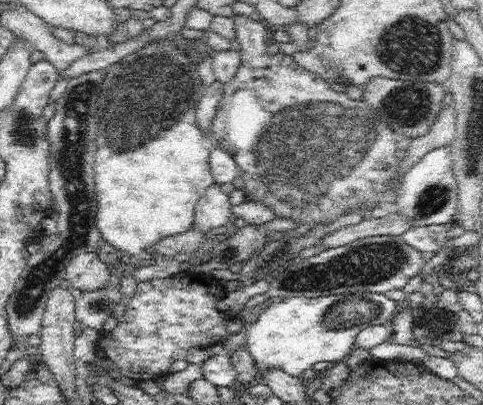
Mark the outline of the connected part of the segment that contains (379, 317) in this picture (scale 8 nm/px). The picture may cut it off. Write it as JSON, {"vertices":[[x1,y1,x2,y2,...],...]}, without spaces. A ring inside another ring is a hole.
{"vertices":[[376,292,312,298,291,296,271,303,255,322,247,325,246,347,254,359,258,376,264,376,268,369,282,369,298,378,316,362,346,361,354,349,355,336,369,325,392,321,397,303]]}

